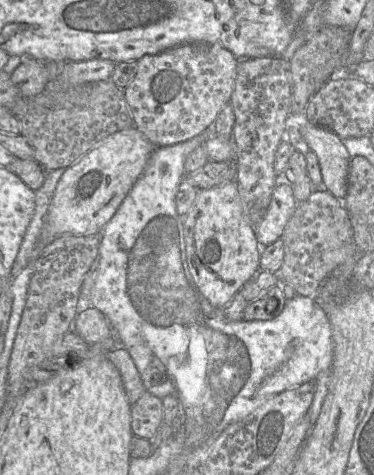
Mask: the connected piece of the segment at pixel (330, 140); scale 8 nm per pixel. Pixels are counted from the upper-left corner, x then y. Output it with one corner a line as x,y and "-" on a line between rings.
306,121
296,124
310,150
317,155
323,179
322,188
342,201
347,194
351,159
343,140
335,133

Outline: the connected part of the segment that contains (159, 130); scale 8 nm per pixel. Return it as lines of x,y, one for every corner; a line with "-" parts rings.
187,43
158,54
146,54
137,61
137,72
125,88
125,98
134,126
155,146
170,146
187,141
209,127
223,108
230,102
237,75
238,59
222,46
210,43

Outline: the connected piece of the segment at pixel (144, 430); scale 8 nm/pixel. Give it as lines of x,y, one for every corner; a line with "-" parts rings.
145,391
131,407
133,436
151,439
163,422
162,399

